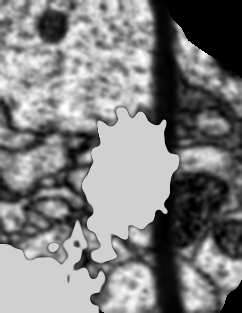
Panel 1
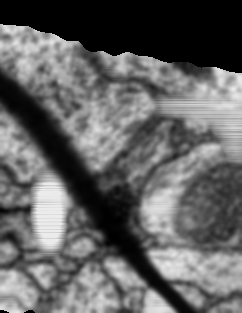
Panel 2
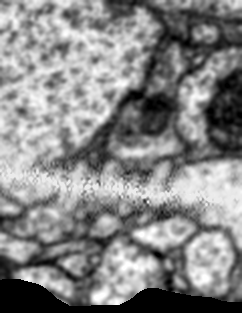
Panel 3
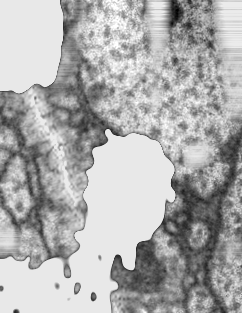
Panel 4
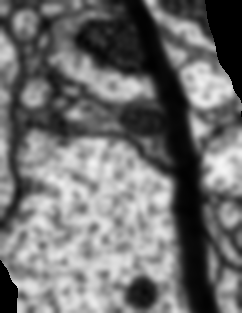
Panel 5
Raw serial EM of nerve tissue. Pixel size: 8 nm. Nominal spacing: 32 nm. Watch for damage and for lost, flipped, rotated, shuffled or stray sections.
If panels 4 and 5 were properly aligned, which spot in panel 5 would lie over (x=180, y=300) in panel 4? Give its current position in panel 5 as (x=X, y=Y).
(x=50, y=22)

